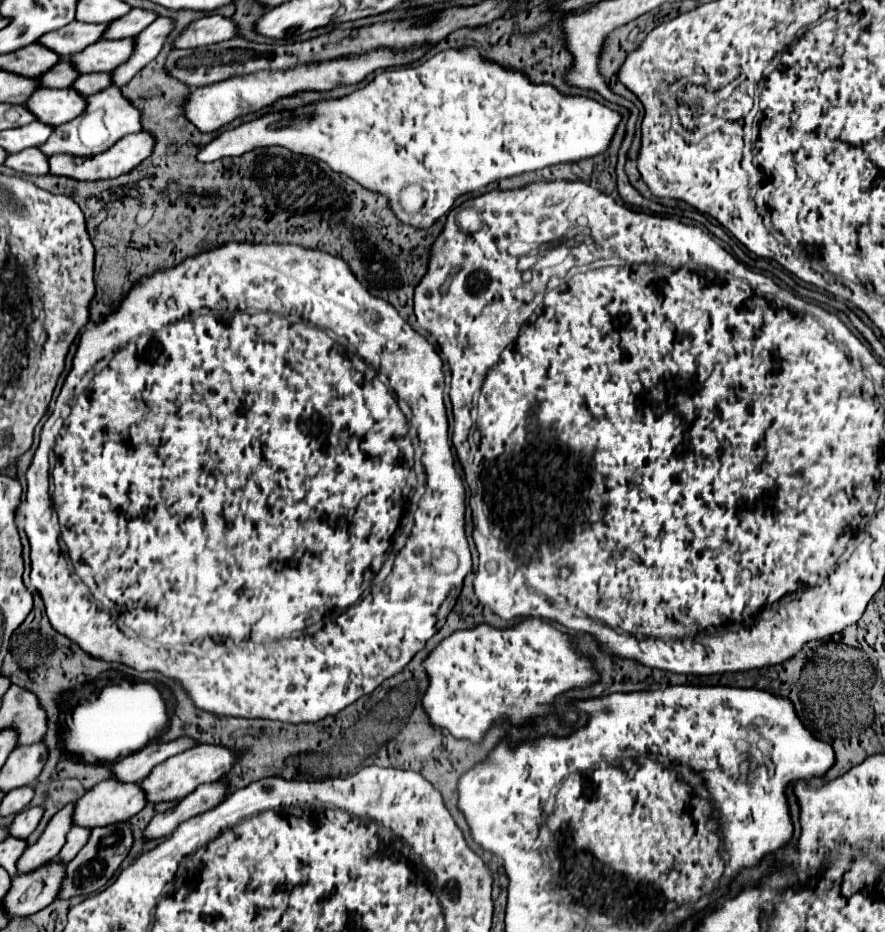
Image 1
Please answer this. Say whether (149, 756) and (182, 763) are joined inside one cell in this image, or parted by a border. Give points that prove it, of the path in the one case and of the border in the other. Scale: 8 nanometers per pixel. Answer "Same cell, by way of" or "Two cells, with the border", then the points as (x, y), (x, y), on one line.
Two cells, with the border (140, 782), (150, 775), (156, 765), (160, 765), (160, 763), (164, 763), (170, 757), (192, 749), (192, 747), (196, 747), (199, 744)

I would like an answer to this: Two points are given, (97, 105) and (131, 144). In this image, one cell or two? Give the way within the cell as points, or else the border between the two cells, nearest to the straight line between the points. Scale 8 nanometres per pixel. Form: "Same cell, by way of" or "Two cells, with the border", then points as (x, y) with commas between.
Two cells, with the border (84, 158), (93, 157), (98, 155), (98, 153), (108, 151), (114, 143), (117, 143), (117, 140), (143, 130)

